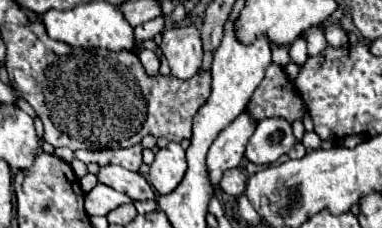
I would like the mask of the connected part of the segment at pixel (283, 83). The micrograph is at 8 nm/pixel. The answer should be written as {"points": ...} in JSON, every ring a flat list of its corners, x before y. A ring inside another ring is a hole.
{"points":[[277,63,267,67,265,79,255,89,251,103,247,105,249,117,259,123,267,117,283,117,285,121,301,121,307,113,307,101,293,87,285,69]]}

